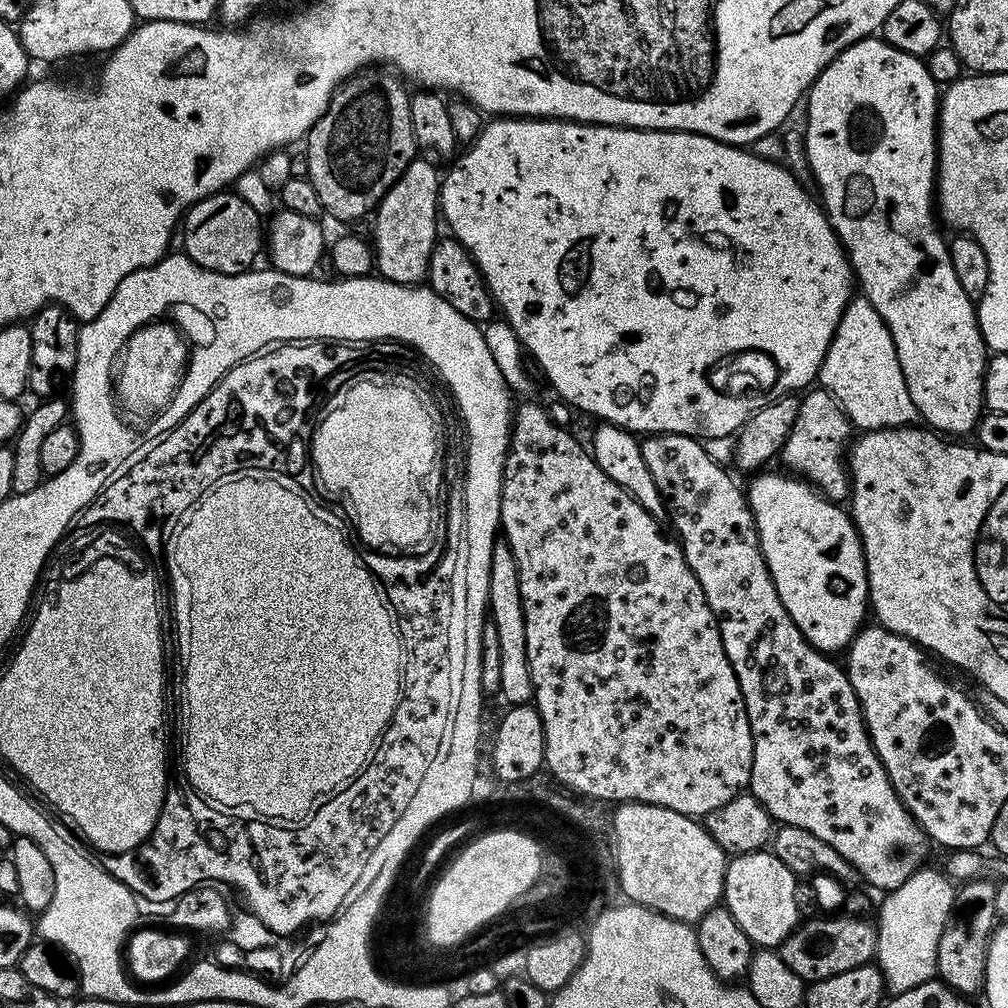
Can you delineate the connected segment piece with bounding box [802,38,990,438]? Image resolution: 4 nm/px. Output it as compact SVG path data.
M869 38L866 40L859 40L854 42L846 50L842 50L838 55L831 60L831 62L823 68L818 74L818 78L813 82L812 87L806 93L806 104L808 100L808 121L802 124L802 131L804 134L806 158L809 159L810 170L813 172L815 180L815 187L820 188L820 196L818 192L818 200L825 212L828 213L828 221L832 223L832 228L836 232L836 237L840 239L840 245L844 248L844 253L848 255L848 261L852 263L852 270L854 273L855 283L858 285L862 296L873 304L878 314L882 316L882 321L886 322L889 327L890 335L893 338L894 346L897 348L898 362L901 363L902 374L905 375L906 388L910 392L910 398L913 399L914 406L919 412L919 419L923 421L929 429L935 430L940 434L947 434L952 438L960 438L963 432L971 433L975 429L985 411L986 405L984 402L984 371L988 369L988 361L990 359L989 349L984 342L984 334L982 331L981 321L978 319L977 305L970 298L966 298L966 293L962 291L962 286L958 282L958 278L954 274L954 265L950 263L950 254L948 253L948 240L945 237L940 237L940 232L936 229L938 225L938 216L934 211L934 193L936 191L936 162L938 159L938 109L940 107L941 93L938 91L938 84L930 76L930 70L927 69L925 61L921 57L914 54L906 54L902 50L898 50L894 46L890 46L882 38Z

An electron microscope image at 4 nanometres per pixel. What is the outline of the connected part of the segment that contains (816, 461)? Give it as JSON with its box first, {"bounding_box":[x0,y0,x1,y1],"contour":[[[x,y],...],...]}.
{"bounding_box":[779,387,854,501],"contour":[[[813,387],[800,396],[798,418],[794,418],[794,426],[790,426],[790,434],[780,448],[779,463],[784,463],[789,473],[815,486],[829,500],[847,501],[850,496],[850,476],[842,461],[846,456],[846,442],[851,441],[853,436],[854,427],[839,402],[824,387]]]}

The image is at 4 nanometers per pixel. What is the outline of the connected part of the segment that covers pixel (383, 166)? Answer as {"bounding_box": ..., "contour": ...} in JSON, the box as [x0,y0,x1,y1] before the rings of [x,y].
{"bounding_box":[306,70,418,220],"contour":[[[361,70],[349,80],[344,81],[332,96],[332,100],[328,103],[328,109],[322,114],[322,118],[318,118],[318,122],[309,131],[306,137],[306,155],[309,162],[309,172],[306,179],[314,186],[314,191],[318,194],[318,198],[322,202],[324,212],[332,215],[336,220],[360,220],[364,215],[371,213],[379,204],[380,200],[388,192],[390,186],[394,186],[394,182],[404,173],[406,166],[410,166],[412,160],[417,159],[418,149],[416,147],[416,139],[414,138],[414,126],[410,122],[410,106],[412,105],[412,96],[407,92],[405,81],[399,75],[393,74],[388,70]]]}

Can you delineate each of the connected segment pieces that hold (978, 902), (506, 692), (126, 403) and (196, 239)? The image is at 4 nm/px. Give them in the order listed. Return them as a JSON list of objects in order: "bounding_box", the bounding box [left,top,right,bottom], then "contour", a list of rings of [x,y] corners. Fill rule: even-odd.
[{"bounding_box":[936,878,998,998],"contour":[[[977,878],[959,885],[954,896],[952,915],[942,930],[942,938],[938,938],[936,976],[965,998],[975,997],[975,992],[977,995],[984,987],[988,941],[998,924],[994,906],[996,884],[984,879]]]},{"bounding_box":[488,539,534,705],"contour":[[[497,539],[494,546],[494,554],[490,557],[490,598],[488,599],[488,610],[490,619],[498,628],[499,637],[499,657],[501,659],[501,688],[499,699],[505,700],[505,705],[532,704],[534,700],[534,682],[532,681],[532,671],[526,658],[526,622],[524,621],[524,611],[522,610],[522,594],[520,593],[520,583],[518,582],[518,566],[514,562],[514,554],[510,550],[508,541]]]},{"bounding_box":[114,322,190,417],"contour":[[[164,322],[143,324],[138,328],[136,333],[125,342],[124,350],[118,357],[118,367],[114,372],[114,396],[125,413],[128,411],[136,416],[155,417],[157,412],[162,411],[172,401],[172,396],[178,390],[184,372],[188,368],[190,344],[184,341],[183,334],[174,325],[160,323]]]},{"bounding_box":[182,190,266,276],"contour":[[[232,190],[215,192],[205,200],[198,200],[182,217],[182,232],[184,228],[183,255],[189,256],[195,264],[202,266],[211,272],[217,272],[223,276],[233,276],[239,272],[249,271],[256,260],[256,255],[262,252],[266,244],[266,232],[260,228],[260,216],[256,208],[248,200],[235,196]]]}]

